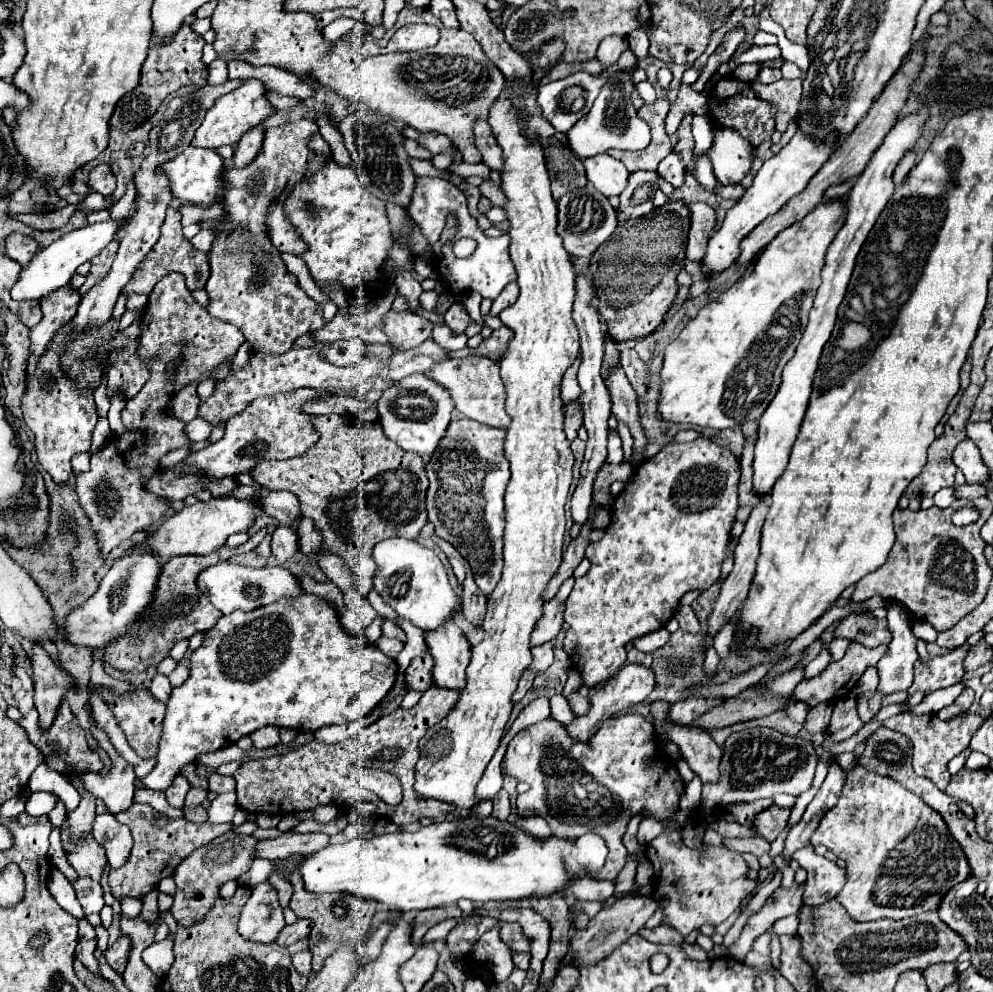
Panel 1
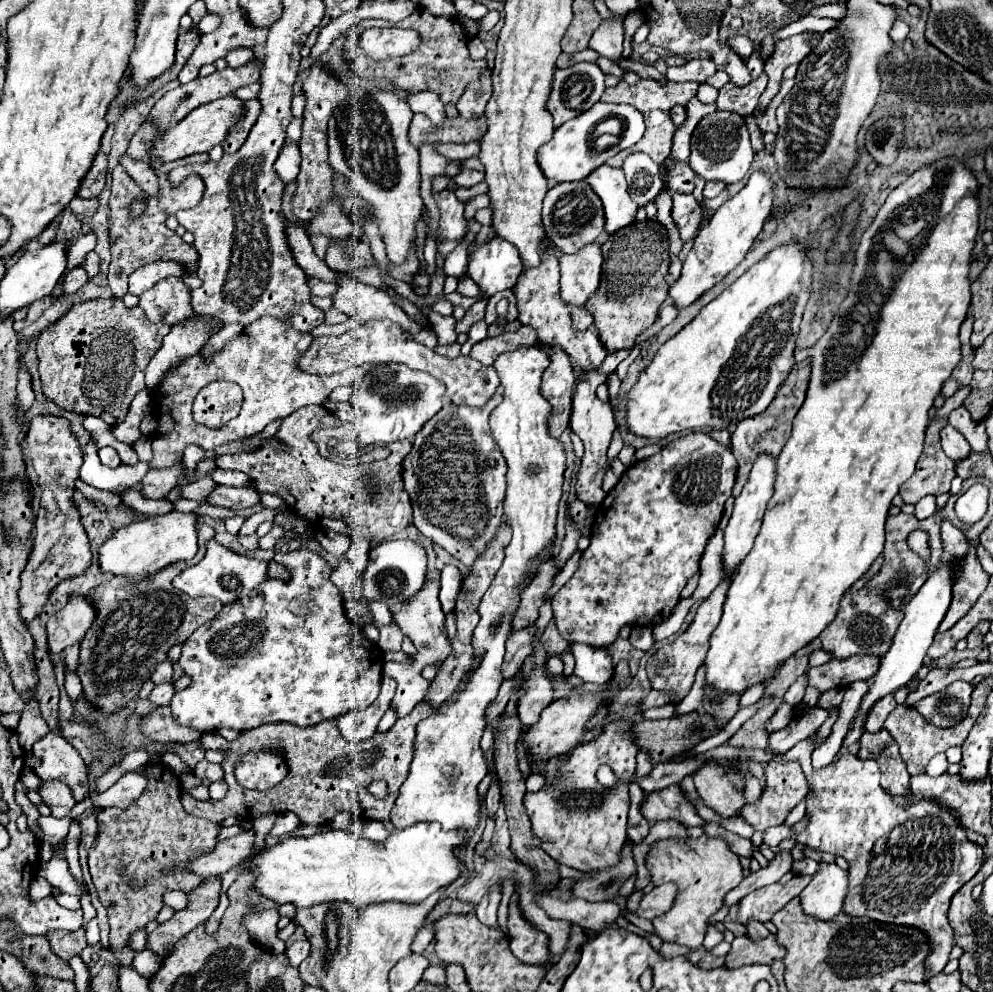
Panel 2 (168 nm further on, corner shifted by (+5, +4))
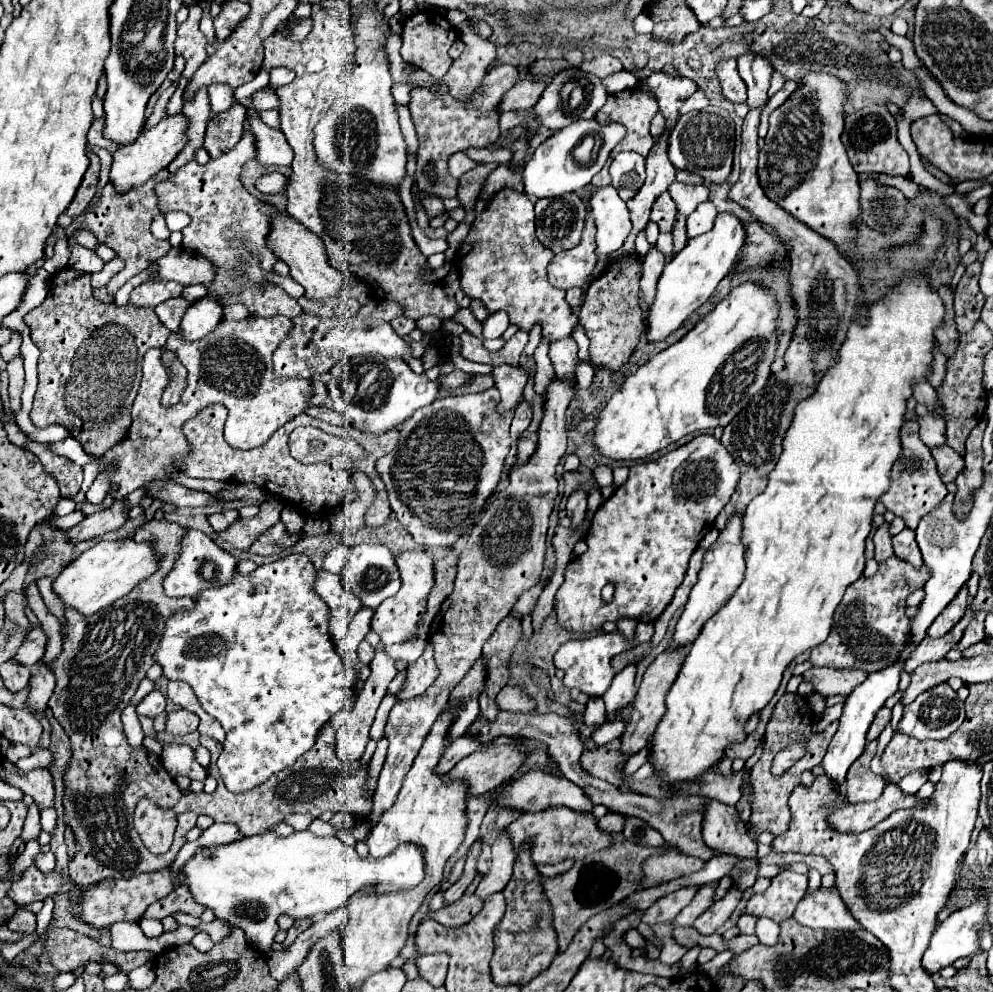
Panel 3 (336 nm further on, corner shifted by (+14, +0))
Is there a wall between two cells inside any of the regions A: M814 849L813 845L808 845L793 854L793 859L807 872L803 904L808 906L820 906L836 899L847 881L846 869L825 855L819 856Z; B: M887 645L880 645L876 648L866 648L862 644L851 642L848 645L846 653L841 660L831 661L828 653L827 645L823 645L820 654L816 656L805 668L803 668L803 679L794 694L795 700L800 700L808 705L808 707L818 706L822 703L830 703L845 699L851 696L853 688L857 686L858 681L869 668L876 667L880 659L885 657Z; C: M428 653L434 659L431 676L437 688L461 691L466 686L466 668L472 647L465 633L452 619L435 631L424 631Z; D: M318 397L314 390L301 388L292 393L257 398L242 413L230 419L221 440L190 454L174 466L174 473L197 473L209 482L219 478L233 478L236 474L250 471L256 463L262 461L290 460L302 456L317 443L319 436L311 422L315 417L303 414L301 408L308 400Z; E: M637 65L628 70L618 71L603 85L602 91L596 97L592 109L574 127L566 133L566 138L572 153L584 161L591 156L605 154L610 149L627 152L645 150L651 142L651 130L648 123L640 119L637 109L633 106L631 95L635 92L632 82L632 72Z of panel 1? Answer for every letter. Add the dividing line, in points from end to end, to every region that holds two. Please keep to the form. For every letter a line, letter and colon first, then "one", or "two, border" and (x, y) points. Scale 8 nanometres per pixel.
A: one
B: two, border (831, 661), (814, 677), (803, 679)
C: one
D: one
E: one

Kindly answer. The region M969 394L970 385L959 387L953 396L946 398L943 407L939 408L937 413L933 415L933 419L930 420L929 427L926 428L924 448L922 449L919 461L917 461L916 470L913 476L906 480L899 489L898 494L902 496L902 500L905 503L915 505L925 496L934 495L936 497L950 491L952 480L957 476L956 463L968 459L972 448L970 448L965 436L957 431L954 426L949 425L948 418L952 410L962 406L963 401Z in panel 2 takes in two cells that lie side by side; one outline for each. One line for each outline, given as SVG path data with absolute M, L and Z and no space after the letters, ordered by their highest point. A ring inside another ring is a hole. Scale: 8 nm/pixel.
M970 385L959 387L953 396L946 398L943 407L939 408L937 413L933 415L933 419L930 420L929 427L926 428L924 448L922 449L919 461L917 461L916 470L913 473L913 476L911 476L909 480L906 480L899 489L898 494L902 496L902 500L904 500L905 503L915 505L925 496L934 495L936 497L950 491L952 480L955 476L957 476L956 463L953 463L953 460L949 459L945 452L943 452L940 433L941 429L948 423L948 418L950 417L952 410L960 408L963 401L967 398L967 396L969 396L969 394Z
M949 423L941 429L940 439L943 452L949 459L953 460L953 463L960 463L962 460L969 458L972 448L970 448L969 442L963 434L954 426L950 426Z

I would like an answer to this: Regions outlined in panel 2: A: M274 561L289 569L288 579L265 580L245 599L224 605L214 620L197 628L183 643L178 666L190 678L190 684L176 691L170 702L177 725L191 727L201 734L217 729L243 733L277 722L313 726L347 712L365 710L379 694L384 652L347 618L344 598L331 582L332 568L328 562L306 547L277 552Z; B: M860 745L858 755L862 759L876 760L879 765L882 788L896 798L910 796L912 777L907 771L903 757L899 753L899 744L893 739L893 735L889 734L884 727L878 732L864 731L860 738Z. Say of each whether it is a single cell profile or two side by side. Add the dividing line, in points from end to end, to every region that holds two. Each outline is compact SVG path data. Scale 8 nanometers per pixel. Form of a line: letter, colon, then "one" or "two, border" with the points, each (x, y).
A: one
B: one

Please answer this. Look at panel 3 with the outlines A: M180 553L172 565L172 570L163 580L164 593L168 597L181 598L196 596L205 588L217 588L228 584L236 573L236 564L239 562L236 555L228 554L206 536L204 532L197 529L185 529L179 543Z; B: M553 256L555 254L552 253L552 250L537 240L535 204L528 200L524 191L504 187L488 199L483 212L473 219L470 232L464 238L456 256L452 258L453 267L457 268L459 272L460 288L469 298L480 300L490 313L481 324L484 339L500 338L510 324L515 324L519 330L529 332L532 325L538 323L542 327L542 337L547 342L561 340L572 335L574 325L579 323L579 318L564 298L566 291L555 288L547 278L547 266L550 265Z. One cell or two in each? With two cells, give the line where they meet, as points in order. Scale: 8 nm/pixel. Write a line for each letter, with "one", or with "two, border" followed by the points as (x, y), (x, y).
A: one
B: two, border (490, 313), (502, 310), (507, 314), (510, 323)

